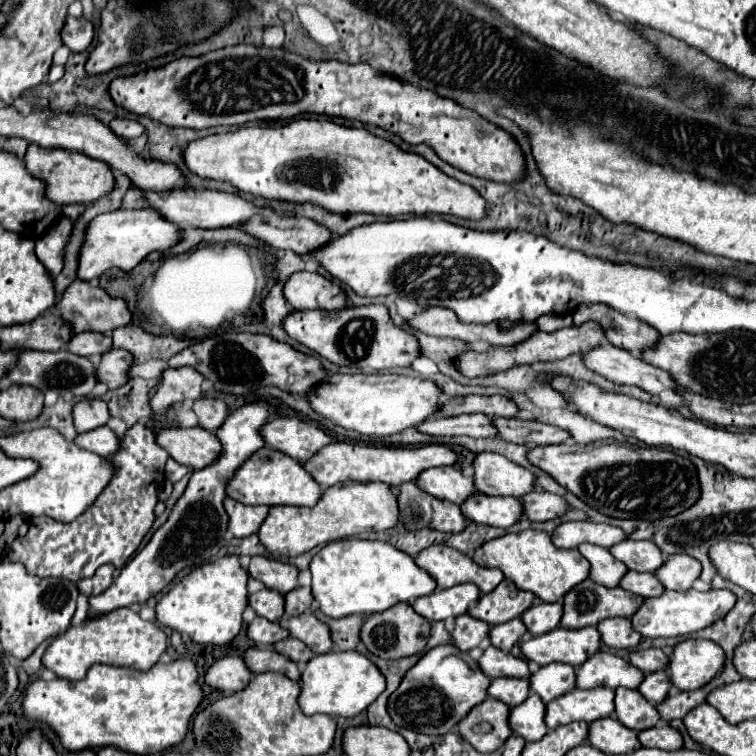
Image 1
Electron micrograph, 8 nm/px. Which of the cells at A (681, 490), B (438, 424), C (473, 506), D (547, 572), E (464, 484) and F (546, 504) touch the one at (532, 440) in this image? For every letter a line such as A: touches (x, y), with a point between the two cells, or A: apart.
A: touches (549, 444)
B: touches (494, 427)
C: apart
D: apart
E: apart
F: apart

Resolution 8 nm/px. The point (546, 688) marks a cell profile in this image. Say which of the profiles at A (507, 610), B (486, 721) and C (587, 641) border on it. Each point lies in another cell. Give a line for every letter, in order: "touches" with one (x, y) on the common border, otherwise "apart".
A: apart
B: apart
C: touches (559, 662)

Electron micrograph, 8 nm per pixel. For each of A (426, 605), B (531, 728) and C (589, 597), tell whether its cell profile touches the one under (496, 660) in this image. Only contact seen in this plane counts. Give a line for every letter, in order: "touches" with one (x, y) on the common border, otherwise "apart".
A: apart
B: apart
C: apart

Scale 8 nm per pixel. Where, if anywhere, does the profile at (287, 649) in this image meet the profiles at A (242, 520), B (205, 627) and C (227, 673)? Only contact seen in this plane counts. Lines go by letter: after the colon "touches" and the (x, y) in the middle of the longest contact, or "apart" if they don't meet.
A: apart
B: apart
C: apart

